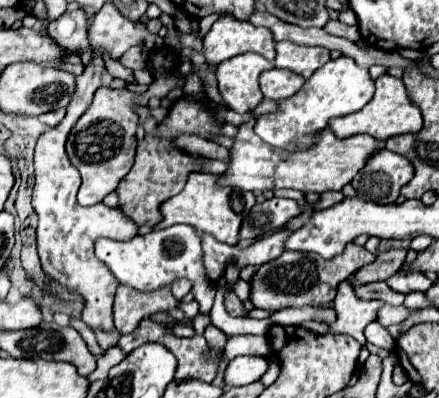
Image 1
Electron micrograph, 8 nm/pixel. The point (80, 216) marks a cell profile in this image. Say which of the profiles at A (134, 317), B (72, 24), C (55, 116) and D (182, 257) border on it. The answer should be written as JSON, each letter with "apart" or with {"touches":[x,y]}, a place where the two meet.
{"A":{"touches":[112,306]},"B":{"touches":[91,60]},"C":{"touches":[61,119]},"D":{"touches":[102,260]}}

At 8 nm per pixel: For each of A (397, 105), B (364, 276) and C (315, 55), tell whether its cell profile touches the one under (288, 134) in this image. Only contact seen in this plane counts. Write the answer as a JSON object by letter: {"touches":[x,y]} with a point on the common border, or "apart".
{"A":{"touches":[355,111]},"B":"apart","C":{"touches":[318,68]}}

